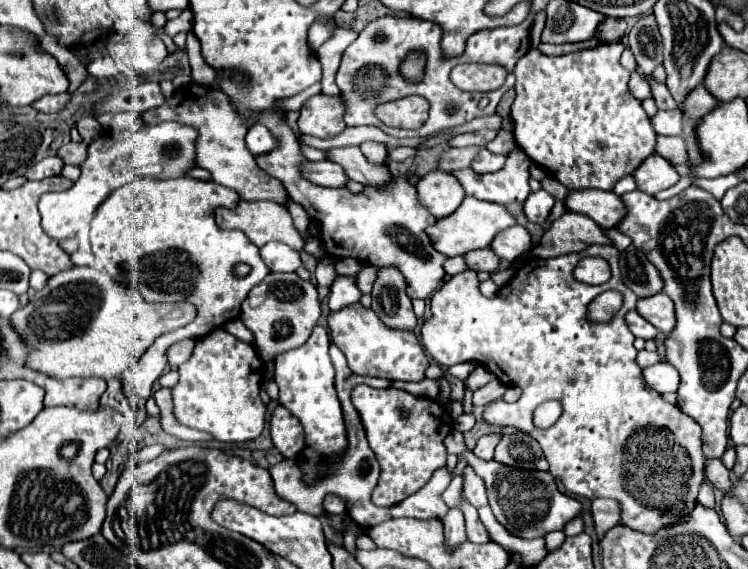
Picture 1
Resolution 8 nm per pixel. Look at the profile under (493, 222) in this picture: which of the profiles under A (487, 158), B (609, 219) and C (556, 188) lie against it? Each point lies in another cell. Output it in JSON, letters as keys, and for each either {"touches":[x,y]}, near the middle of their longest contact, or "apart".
{"A":"apart","B":"apart","C":"apart"}

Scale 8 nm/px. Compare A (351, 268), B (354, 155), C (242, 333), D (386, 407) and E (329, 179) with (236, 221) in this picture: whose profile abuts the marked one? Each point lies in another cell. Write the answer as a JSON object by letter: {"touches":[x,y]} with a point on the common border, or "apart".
{"A":"apart","B":"apart","C":"apart","D":"apart","E":"apart"}

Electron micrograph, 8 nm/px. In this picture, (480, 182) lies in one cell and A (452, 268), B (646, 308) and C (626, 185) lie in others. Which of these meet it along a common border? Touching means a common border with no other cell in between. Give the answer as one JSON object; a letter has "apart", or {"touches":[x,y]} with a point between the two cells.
{"A":"apart","B":"apart","C":"apart"}

